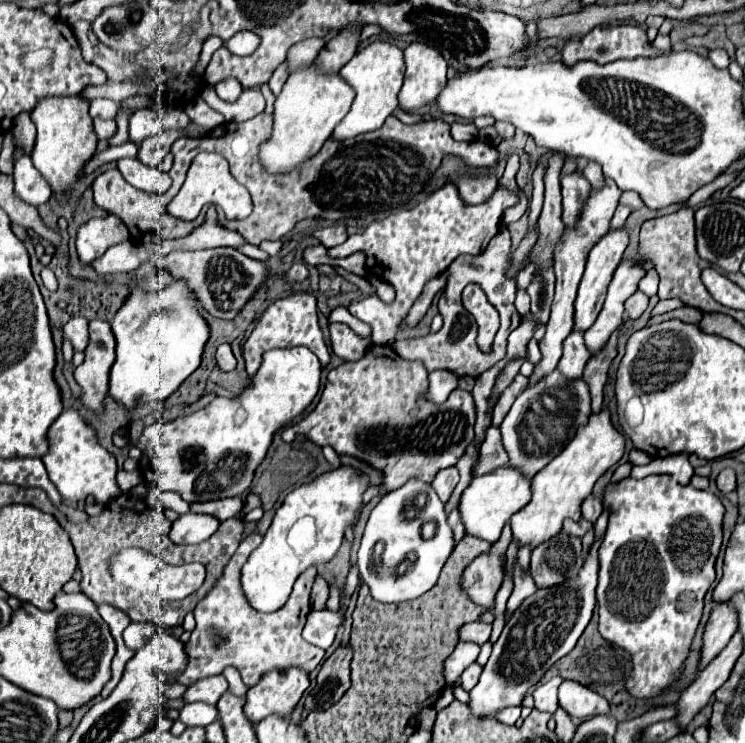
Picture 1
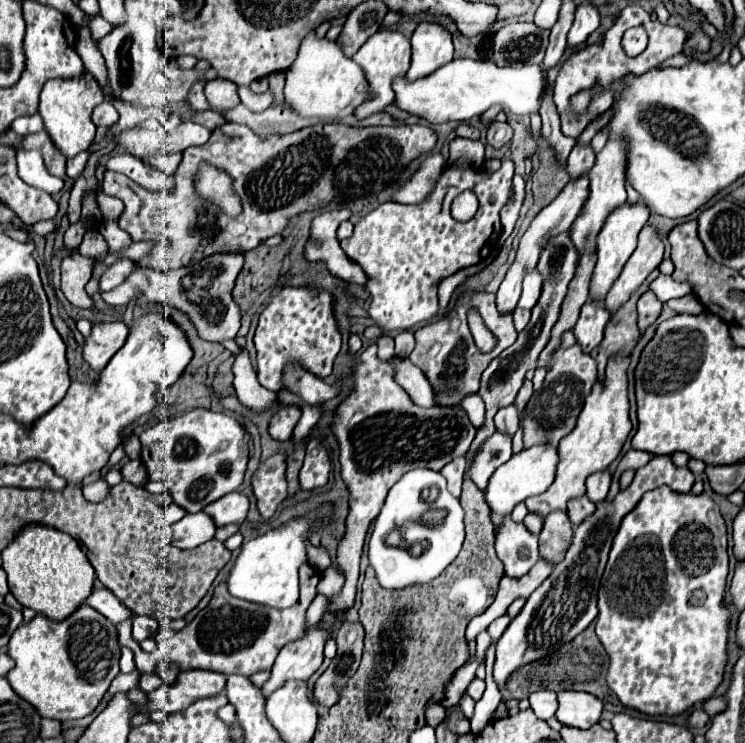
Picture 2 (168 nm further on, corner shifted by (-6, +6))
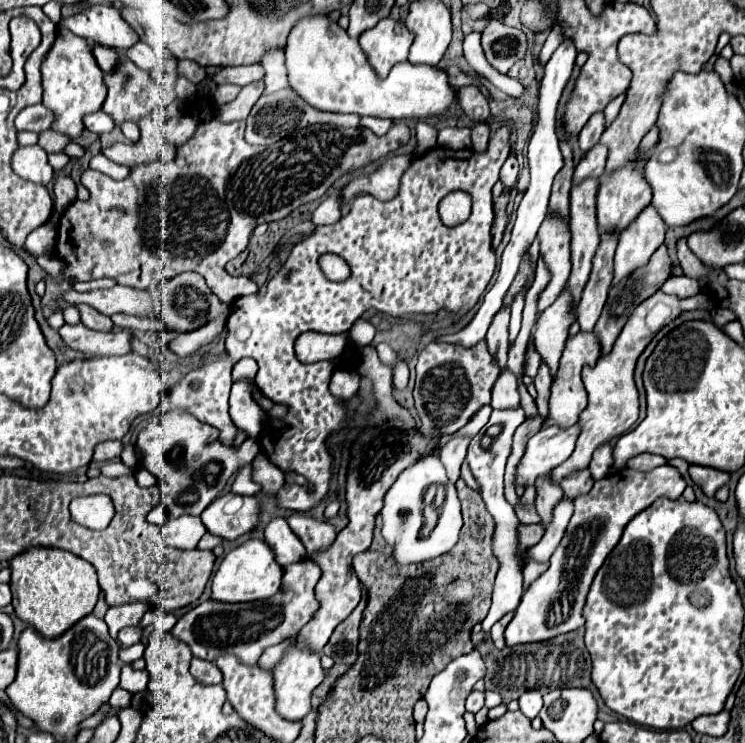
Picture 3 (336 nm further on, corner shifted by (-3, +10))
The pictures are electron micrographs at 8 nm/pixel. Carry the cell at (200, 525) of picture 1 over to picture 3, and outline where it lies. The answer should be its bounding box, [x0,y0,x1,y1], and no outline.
[162,515,206,549]

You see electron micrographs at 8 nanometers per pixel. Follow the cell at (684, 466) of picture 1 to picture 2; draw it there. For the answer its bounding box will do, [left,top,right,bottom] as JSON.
[493,455,695,687]

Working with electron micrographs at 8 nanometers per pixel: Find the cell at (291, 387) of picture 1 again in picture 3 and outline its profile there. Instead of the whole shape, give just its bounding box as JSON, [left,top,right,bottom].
[136,409,261,517]

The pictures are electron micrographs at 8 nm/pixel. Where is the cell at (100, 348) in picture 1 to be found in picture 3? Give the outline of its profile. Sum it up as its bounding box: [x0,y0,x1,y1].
[58,323,132,357]

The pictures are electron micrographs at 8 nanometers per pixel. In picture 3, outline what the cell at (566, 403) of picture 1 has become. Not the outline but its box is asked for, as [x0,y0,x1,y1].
[546,331,600,427]

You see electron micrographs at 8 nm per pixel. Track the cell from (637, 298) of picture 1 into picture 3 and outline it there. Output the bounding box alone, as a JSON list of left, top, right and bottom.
[550,291,708,483]

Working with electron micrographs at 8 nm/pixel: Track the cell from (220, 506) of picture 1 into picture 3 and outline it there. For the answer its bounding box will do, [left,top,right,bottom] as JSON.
[200,493,262,541]

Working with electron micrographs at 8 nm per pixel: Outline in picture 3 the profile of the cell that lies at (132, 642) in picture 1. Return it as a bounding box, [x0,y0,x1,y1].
[116,627,142,647]

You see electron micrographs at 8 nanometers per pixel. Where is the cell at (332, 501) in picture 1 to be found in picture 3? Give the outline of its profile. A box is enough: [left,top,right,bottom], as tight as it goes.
[210,539,282,603]

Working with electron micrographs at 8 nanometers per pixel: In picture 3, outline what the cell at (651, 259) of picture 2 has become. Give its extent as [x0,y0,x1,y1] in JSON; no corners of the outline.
[614,205,666,283]

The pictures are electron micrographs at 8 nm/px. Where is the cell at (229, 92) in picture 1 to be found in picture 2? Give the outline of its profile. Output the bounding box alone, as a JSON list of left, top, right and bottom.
[205,77,241,111]

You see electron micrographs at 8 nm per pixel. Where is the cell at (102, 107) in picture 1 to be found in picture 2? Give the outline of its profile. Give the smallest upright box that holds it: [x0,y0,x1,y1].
[93,101,119,127]

